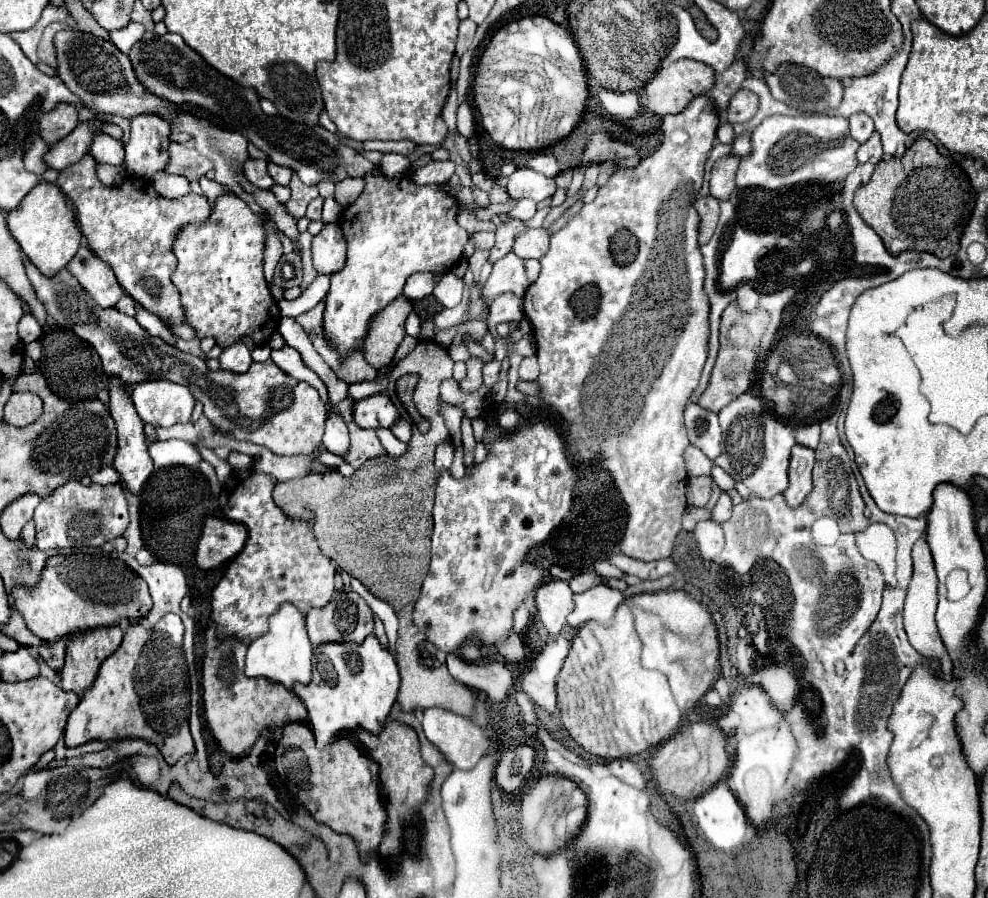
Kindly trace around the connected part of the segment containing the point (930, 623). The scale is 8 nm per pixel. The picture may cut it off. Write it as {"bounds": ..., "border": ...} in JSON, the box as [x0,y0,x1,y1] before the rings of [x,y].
{"bounds":[905,537,945,659],"border":[[[925,537],[917,541],[913,547],[913,579],[909,583],[907,599],[905,599],[905,631],[909,643],[925,657],[925,659],[941,659],[945,653],[945,645],[935,625],[935,609],[937,609],[937,575],[933,569],[933,557],[929,553],[929,545]]]}

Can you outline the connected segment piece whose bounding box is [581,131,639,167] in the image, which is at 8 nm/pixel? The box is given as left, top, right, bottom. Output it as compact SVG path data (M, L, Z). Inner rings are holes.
M601 131L601 133L593 133L583 149L581 155L581 165L589 167L601 161L619 161L619 159L627 159L627 157L635 157L639 153L639 149L631 143L613 139L611 133Z

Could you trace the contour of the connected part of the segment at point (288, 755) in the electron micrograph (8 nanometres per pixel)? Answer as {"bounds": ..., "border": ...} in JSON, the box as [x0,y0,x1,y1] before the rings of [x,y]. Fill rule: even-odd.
{"bounds":[275,723,387,863],"border":[[[293,723],[283,729],[281,741],[275,747],[275,765],[285,787],[313,815],[317,823],[331,827],[337,833],[347,833],[355,839],[361,861],[367,863],[379,849],[385,835],[387,811],[379,797],[379,765],[363,757],[347,739],[337,739],[323,751],[317,749],[313,731],[303,723]]]}

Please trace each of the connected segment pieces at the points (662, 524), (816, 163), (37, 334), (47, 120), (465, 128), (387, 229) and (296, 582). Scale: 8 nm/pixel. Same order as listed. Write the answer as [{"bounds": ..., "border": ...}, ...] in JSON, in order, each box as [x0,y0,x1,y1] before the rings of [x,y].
[{"bounds":[523,95,717,561],"border":[[[701,95],[701,97],[695,97],[685,107],[685,111],[663,117],[661,129],[663,129],[663,141],[655,153],[641,159],[639,167],[617,169],[609,177],[609,181],[603,187],[599,187],[597,197],[591,203],[585,203],[583,209],[577,215],[573,215],[567,221],[567,225],[551,237],[551,247],[541,257],[541,273],[537,281],[531,283],[531,287],[527,289],[523,297],[523,307],[525,307],[523,311],[533,325],[533,337],[537,343],[537,357],[539,357],[539,367],[541,367],[537,383],[541,387],[541,399],[545,405],[555,409],[561,419],[569,423],[569,435],[565,441],[567,441],[573,465],[581,469],[585,465],[585,469],[589,469],[593,463],[599,463],[603,469],[611,473],[613,483],[619,489],[621,499],[627,509],[627,525],[617,547],[621,553],[637,561],[655,561],[655,559],[669,557],[675,547],[675,539],[681,531],[681,517],[687,509],[687,501],[685,501],[687,471],[685,471],[683,451],[689,445],[689,437],[683,423],[683,409],[693,389],[699,383],[701,369],[707,359],[707,337],[709,337],[709,301],[703,291],[705,269],[703,269],[703,257],[697,245],[697,211],[693,209],[693,203],[703,185],[705,161],[715,143],[717,121],[709,117],[709,101],[705,101],[705,95]]]},{"bounds":[737,115,859,189],"border":[[[771,115],[751,133],[751,155],[741,159],[737,187],[781,189],[795,183],[833,183],[857,167],[859,141],[849,133],[849,121],[831,115]]]},{"bounds":[19,313,43,343],"border":[[[25,313],[19,321],[19,337],[23,343],[31,343],[37,341],[43,334],[41,325],[37,323],[37,319],[31,313]]]},{"bounds":[39,103,77,145],"border":[[[59,103],[55,109],[47,111],[39,119],[39,135],[47,145],[53,145],[67,137],[77,127],[77,107],[69,103]]]},{"bounds":[457,103,475,139],"border":[[[461,103],[457,109],[457,131],[463,133],[467,139],[473,137],[475,125],[473,125],[473,111],[471,111],[469,103]]]},{"bounds":[323,167,469,361],"border":[[[375,167],[375,171],[365,179],[365,191],[353,205],[343,211],[339,219],[347,239],[347,263],[341,271],[331,275],[331,289],[325,297],[323,331],[329,345],[337,349],[341,361],[345,361],[351,353],[363,349],[363,339],[369,333],[371,319],[403,293],[403,285],[409,275],[417,271],[445,275],[455,267],[469,239],[469,233],[457,223],[457,211],[457,199],[439,191],[437,185],[419,187],[405,173],[389,179],[379,167]]]},{"bounds":[213,469,337,643],"border":[[[253,469],[233,471],[221,495],[227,495],[225,517],[247,527],[245,547],[227,563],[223,579],[213,589],[213,621],[217,639],[235,637],[251,643],[269,629],[269,617],[283,605],[295,605],[303,615],[313,607],[325,607],[333,593],[337,565],[325,557],[305,521],[289,521],[271,499],[277,479]]]}]

